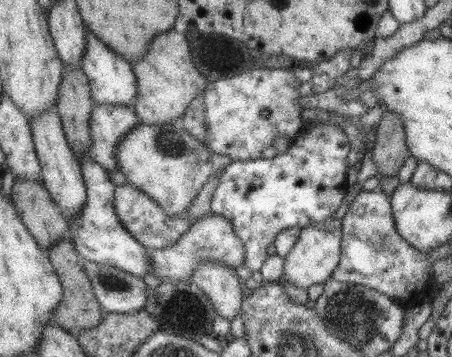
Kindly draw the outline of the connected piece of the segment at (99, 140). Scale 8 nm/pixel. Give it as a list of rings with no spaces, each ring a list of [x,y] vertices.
[[[93,102],[89,118],[89,156],[107,171],[118,171],[115,146],[119,140],[139,124],[133,106],[96,104]]]

